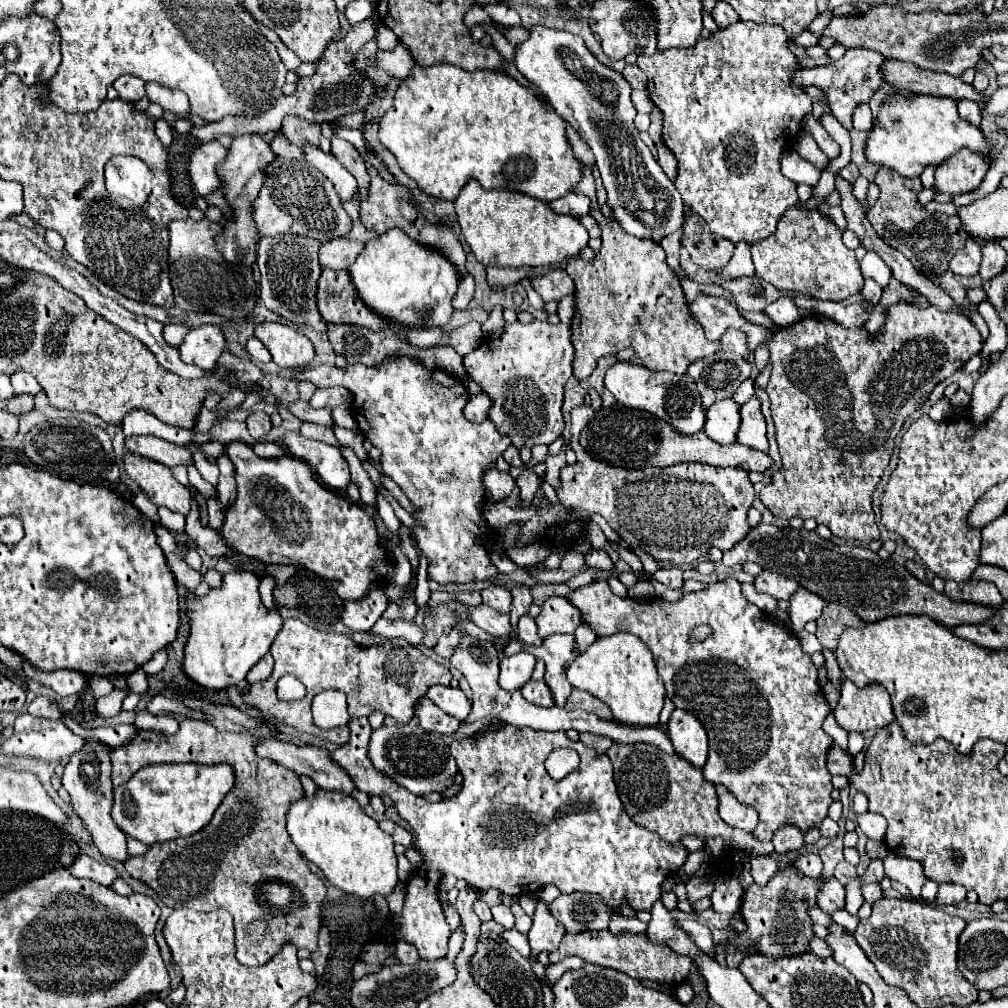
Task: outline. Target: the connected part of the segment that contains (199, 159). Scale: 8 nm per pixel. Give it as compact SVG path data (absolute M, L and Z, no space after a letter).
M219 141L203 143L193 151L189 161L189 173L201 197L207 197L209 193L219 191L223 187L217 167L223 163L223 159L227 159L227 155L229 155L229 149L223 147Z

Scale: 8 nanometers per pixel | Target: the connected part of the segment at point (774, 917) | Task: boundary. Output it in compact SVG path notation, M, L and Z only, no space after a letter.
M779 869L765 887L759 885L749 887L743 893L741 903L741 915L747 923L747 931L739 935L737 945L741 949L757 947L757 951L769 959L807 951L807 941L813 937L807 907L815 905L815 895L817 895L817 881L803 877L793 869Z

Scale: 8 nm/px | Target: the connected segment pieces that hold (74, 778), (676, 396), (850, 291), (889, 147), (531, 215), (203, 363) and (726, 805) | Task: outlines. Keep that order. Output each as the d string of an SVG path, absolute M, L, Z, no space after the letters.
M87 739L85 741L85 747L77 753L71 755L67 767L65 767L65 773L63 773L63 787L67 789L67 793L71 795L71 805L73 809L77 811L77 815L85 821L87 829L91 831L93 835L93 841L95 845L99 847L99 851L105 855L105 857L113 857L113 859L119 859L119 861L125 861L127 859L127 849L125 849L125 833L113 823L113 817L111 817L111 807L113 807L113 785L111 785L111 759L109 759L109 751L105 751L105 745L103 741L97 741L97 739Z
M615 363L609 367L605 375L605 387L615 395L615 399L633 409L649 411L661 419L665 419L669 425L673 425L681 433L697 433L705 425L705 411L701 407L701 395L697 395L697 387L689 375L677 375L677 373L655 373L641 365L633 363Z
M789 207L785 215L779 219L777 231L771 237L763 239L761 243L751 245L751 255L753 255L757 277L775 285L779 291L797 291L823 301L843 301L851 295L861 293L863 287L863 275L859 271L855 253L843 245L841 231L835 227L831 219L825 219L825 215L821 215L819 209Z
M893 93L881 105L877 115L877 123L873 125L867 145L865 157L869 163L879 167L889 167L905 177L919 177L927 165L939 165L957 149L969 147L971 151L991 151L991 143L985 141L983 131L967 121L963 121L957 113L957 103L949 97L933 97L933 95L901 95Z
M469 179L455 201L457 219L473 255L489 267L553 265L577 257L587 247L589 233L575 219L557 215L549 203L511 189L483 189L477 179Z
M201 325L187 333L185 341L179 345L179 353L185 363L195 363L207 371L217 365L225 345L225 335L217 325Z
M725 789L719 791L719 815L729 827L737 827L737 829L743 829L749 833L755 831L755 827L759 823L757 811L753 811L753 807L735 799L735 795Z

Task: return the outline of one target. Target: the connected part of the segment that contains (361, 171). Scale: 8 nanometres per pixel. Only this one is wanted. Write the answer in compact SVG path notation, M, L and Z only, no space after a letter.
M333 137L331 139L331 153L339 159L339 163L357 179L359 183L359 193L361 193L361 199L367 197L367 189L369 189L369 175L365 171L365 163L359 155L359 151L345 139L339 139L339 137Z

